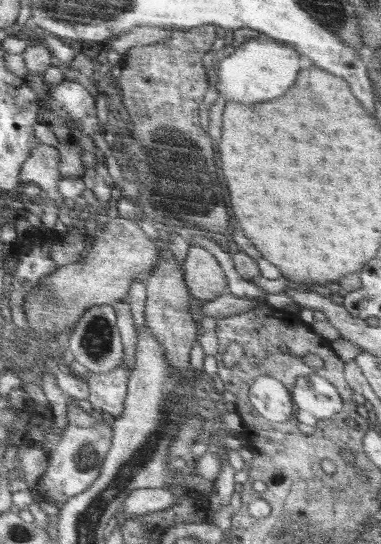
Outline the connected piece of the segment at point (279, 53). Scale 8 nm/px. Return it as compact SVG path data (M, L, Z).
M267 36L251 38L244 42L228 58L219 64L219 78L221 81L215 85L218 94L225 100L235 102L265 102L277 98L287 92L287 88L295 82L301 66L299 54L292 44L282 43Z

